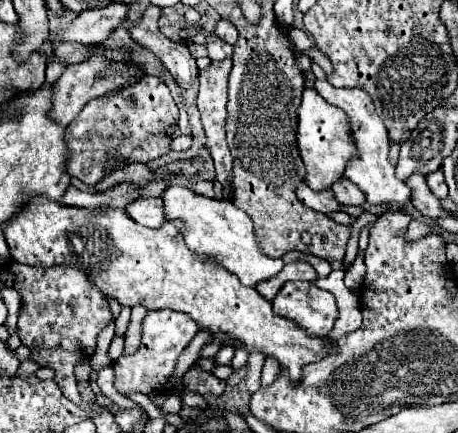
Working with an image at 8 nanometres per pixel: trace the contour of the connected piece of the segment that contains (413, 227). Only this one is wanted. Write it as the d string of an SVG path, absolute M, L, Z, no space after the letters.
M413 220L411 224L409 224L409 232L405 234L409 240L413 238L421 238L421 236L425 236L425 234L429 234L429 232L433 232L425 222L417 222L417 220Z

